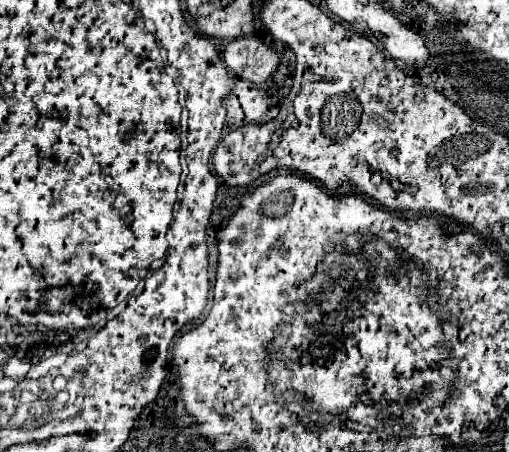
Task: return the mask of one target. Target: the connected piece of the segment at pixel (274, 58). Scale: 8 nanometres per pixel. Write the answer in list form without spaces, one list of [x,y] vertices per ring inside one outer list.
[[[255,35],[233,39],[225,47],[223,57],[233,75],[249,79],[255,85],[265,83],[277,71],[279,65],[279,55],[275,53],[275,49]]]

